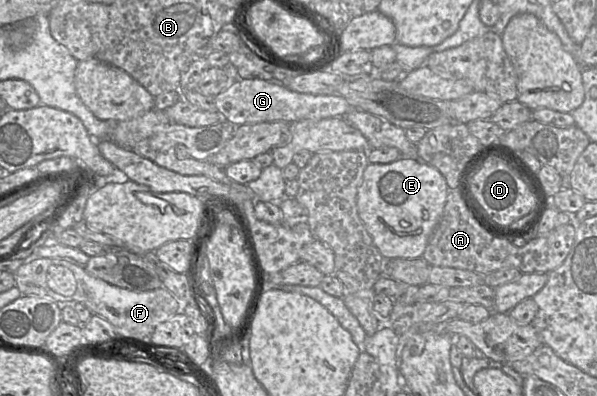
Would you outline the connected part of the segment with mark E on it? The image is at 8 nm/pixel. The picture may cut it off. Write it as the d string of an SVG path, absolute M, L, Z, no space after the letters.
M420 159L368 163L357 192L357 212L384 259L421 258L446 203L448 185L435 167Z

